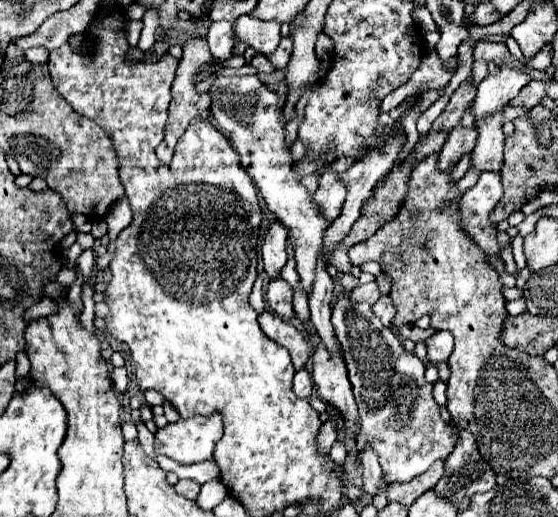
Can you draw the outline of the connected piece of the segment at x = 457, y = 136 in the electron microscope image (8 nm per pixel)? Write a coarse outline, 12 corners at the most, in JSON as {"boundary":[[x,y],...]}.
{"boundary":[[461,123],[449,131],[439,167],[447,169],[473,151],[477,129]]}

